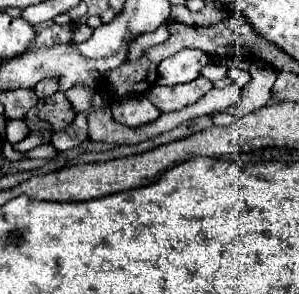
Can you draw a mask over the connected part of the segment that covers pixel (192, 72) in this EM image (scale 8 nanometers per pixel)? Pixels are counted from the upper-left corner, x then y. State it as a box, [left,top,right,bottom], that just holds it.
[158,48,214,86]

